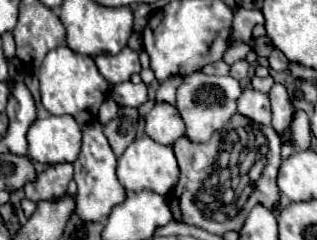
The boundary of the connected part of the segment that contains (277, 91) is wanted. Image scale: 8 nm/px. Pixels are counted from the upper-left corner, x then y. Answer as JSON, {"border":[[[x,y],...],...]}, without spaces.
{"border":[[[273,84],[273,88],[269,90],[269,100],[271,100],[271,110],[273,110],[273,128],[277,130],[277,134],[287,136],[293,130],[293,104],[289,100],[289,94],[285,90],[285,86],[281,84]]]}

